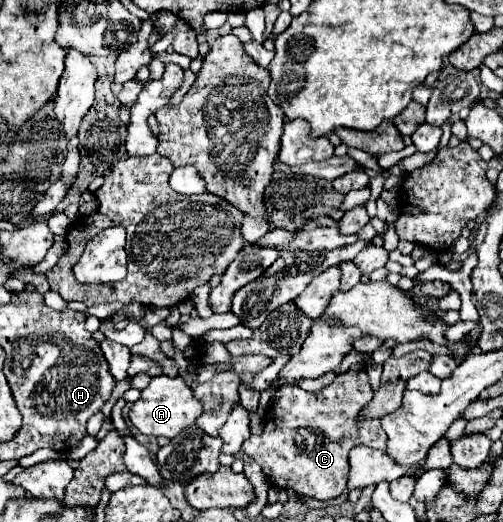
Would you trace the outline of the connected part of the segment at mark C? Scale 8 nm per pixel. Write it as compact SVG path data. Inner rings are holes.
M355 363L347 373L337 375L335 381L319 393L285 385L277 389L275 397L277 401L267 415L263 433L251 435L243 443L243 451L261 465L273 485L293 489L319 501L335 499L343 493L349 475L349 449L357 445L369 445L381 451L385 449L385 431L381 429L381 421L363 421L357 425L361 405L373 397L363 363Z

